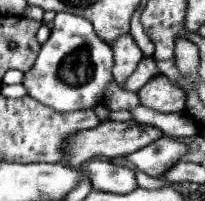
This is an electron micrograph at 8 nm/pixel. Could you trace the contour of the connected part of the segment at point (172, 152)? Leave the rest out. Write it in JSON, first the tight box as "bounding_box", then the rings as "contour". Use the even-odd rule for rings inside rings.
{"bounding_box":[128,137,186,177],"contour":[[[160,137],[158,141],[142,147],[140,151],[134,151],[128,159],[146,175],[150,177],[160,177],[170,165],[182,159],[186,153],[186,145],[178,143],[170,137]]]}

